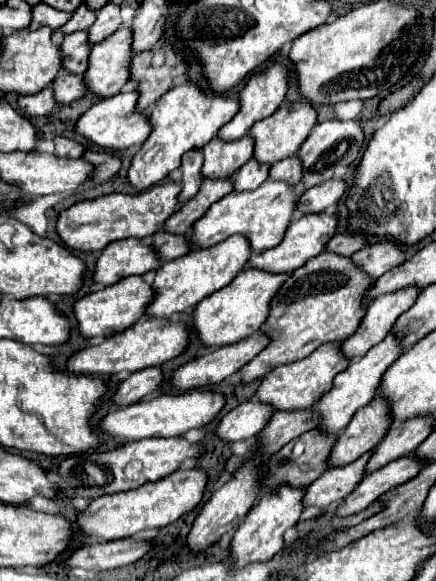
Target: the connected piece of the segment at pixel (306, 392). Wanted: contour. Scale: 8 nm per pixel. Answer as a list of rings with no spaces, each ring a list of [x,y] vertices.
[[[325,343],[319,349],[315,349],[309,357],[295,361],[291,365],[281,365],[269,371],[261,385],[255,391],[255,399],[259,403],[271,405],[275,411],[303,411],[309,409],[315,399],[319,399],[333,383],[333,377],[347,367],[347,359],[339,351],[339,343]]]

